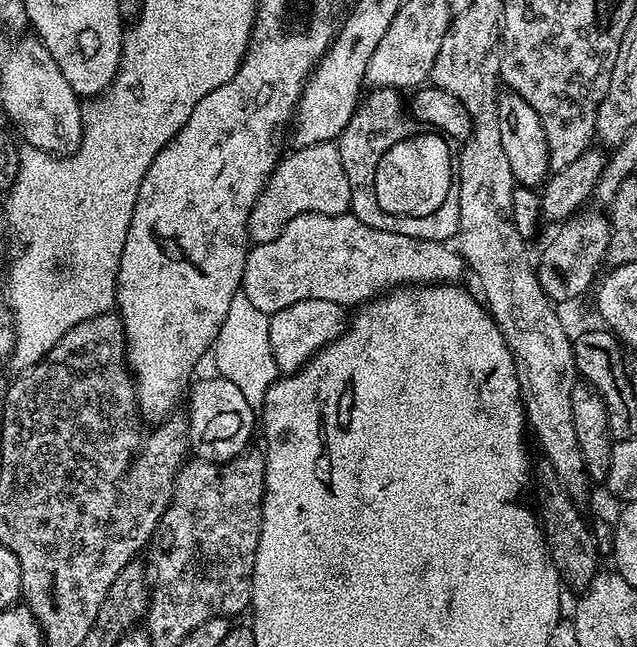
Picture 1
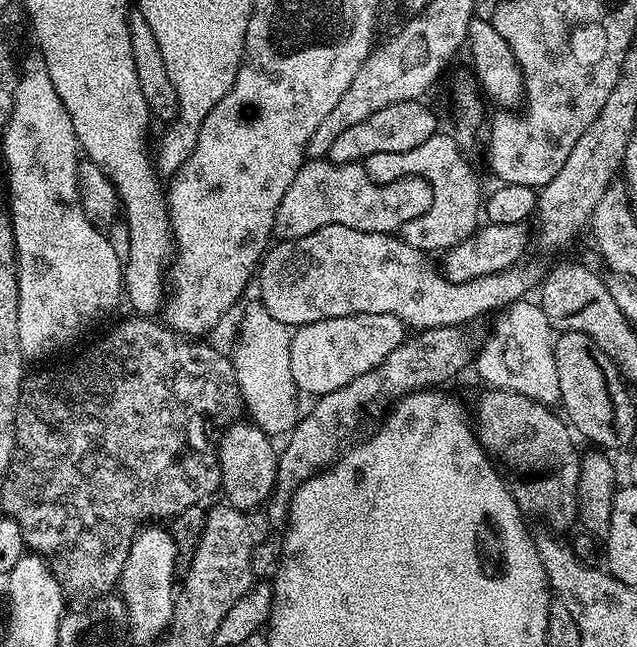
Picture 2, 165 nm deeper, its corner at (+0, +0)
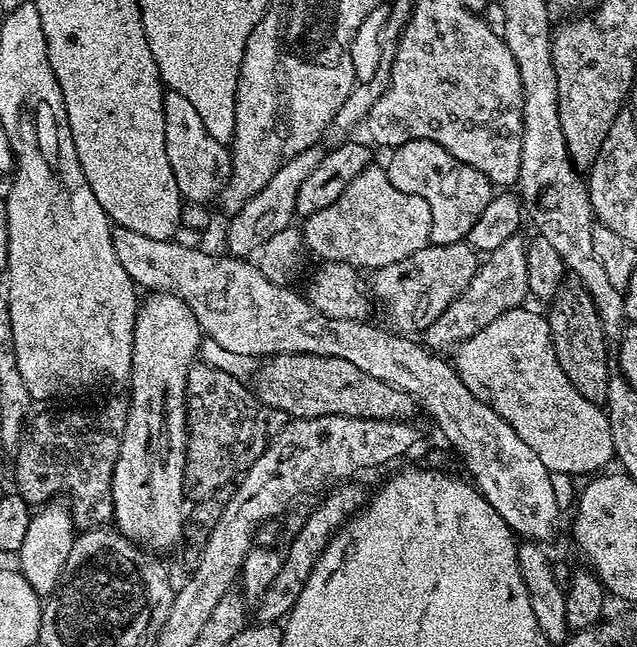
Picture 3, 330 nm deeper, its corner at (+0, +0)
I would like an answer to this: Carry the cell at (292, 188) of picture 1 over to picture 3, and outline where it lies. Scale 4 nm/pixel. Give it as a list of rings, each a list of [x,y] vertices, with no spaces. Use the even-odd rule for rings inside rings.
[[[383,167],[362,170],[330,202],[303,221],[304,246],[324,262],[350,264],[357,270],[375,270],[410,258],[414,250],[422,250],[432,236],[432,211],[421,196],[406,194],[390,182]]]

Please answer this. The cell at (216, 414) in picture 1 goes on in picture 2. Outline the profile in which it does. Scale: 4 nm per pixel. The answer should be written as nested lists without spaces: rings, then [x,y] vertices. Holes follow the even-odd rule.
[[[233,422],[218,436],[220,453],[220,486],[231,507],[250,512],[267,505],[272,491],[276,488],[277,445],[273,437],[263,432],[253,422]]]

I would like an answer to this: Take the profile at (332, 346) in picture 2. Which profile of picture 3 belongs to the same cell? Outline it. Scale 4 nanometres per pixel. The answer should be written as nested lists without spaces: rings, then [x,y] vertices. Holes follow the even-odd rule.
[[[521,306],[510,310],[494,318],[494,322],[478,330],[468,340],[463,340],[454,352],[456,373],[470,394],[477,396],[482,403],[489,404],[505,422],[514,426],[518,438],[522,438],[522,442],[526,442],[526,446],[530,446],[530,450],[542,458],[542,466],[546,466],[549,473],[565,472],[568,476],[580,476],[583,472],[599,473],[614,460],[614,442],[607,411],[601,405],[599,408],[587,395],[578,394],[558,362],[547,319],[541,313],[539,316],[526,309]]]

